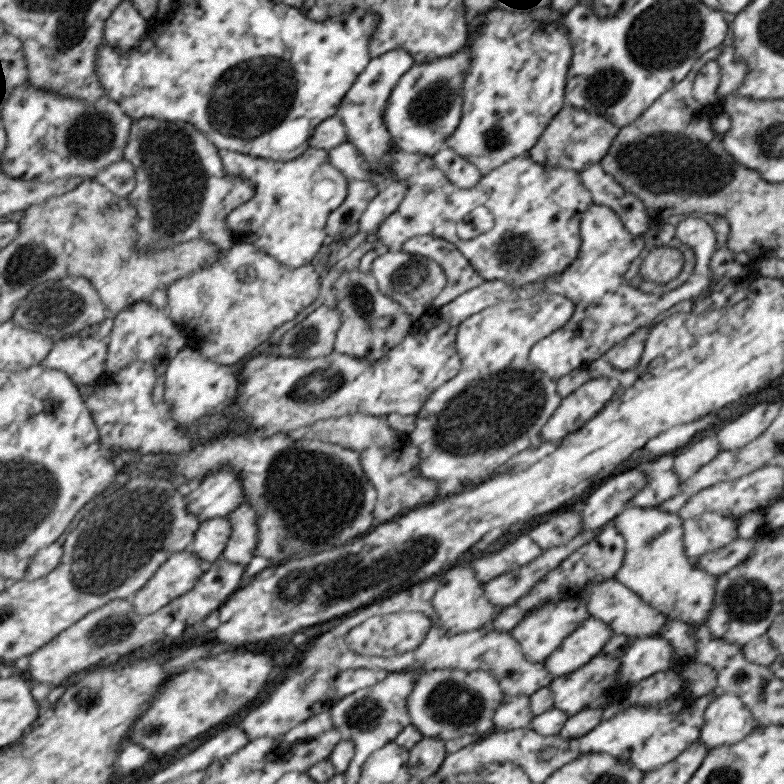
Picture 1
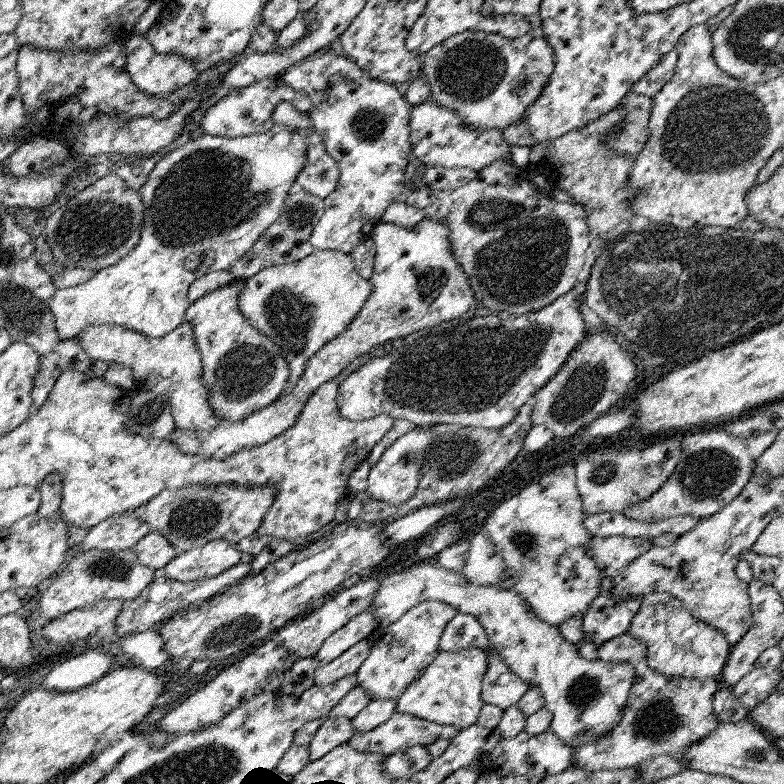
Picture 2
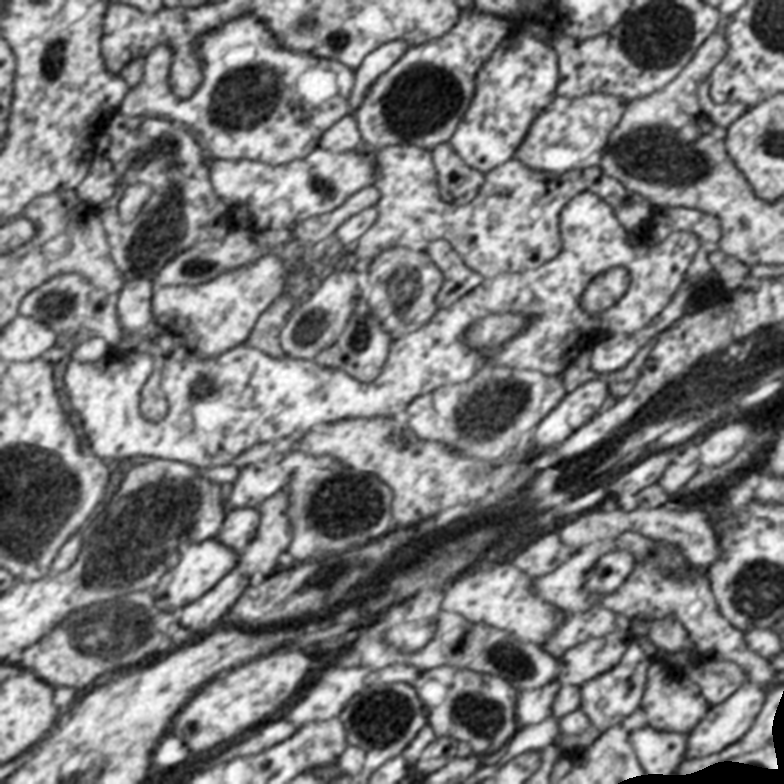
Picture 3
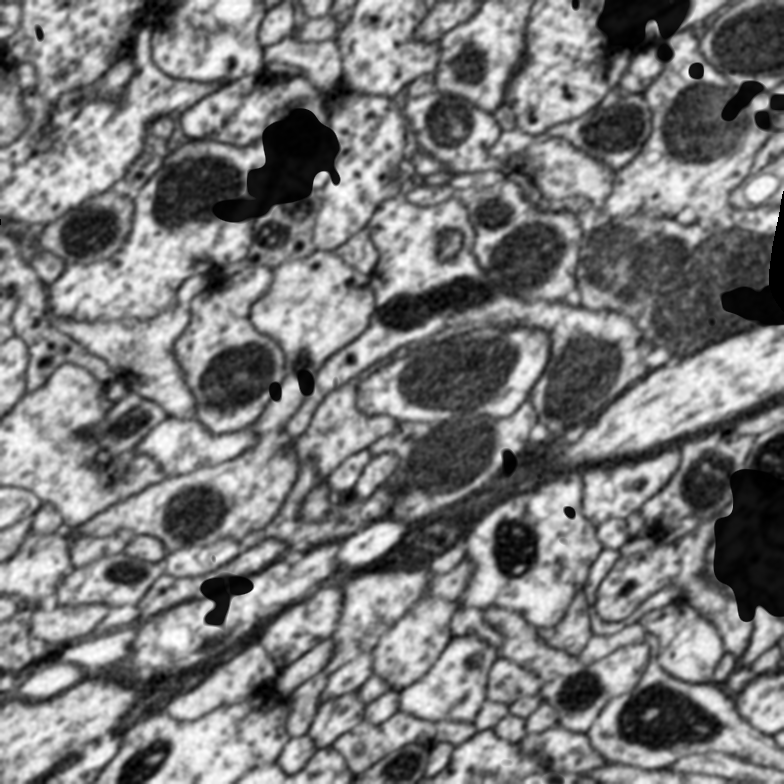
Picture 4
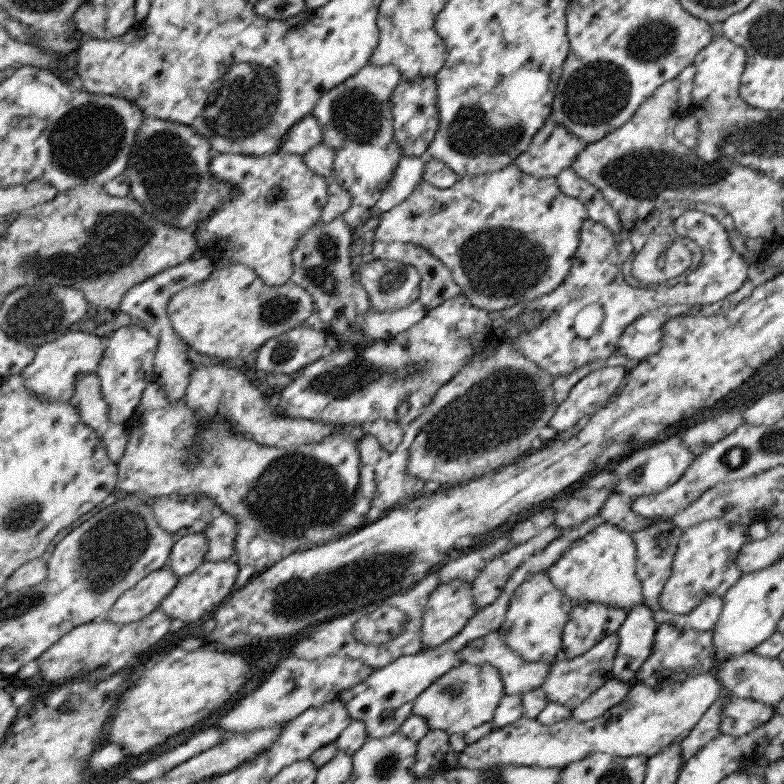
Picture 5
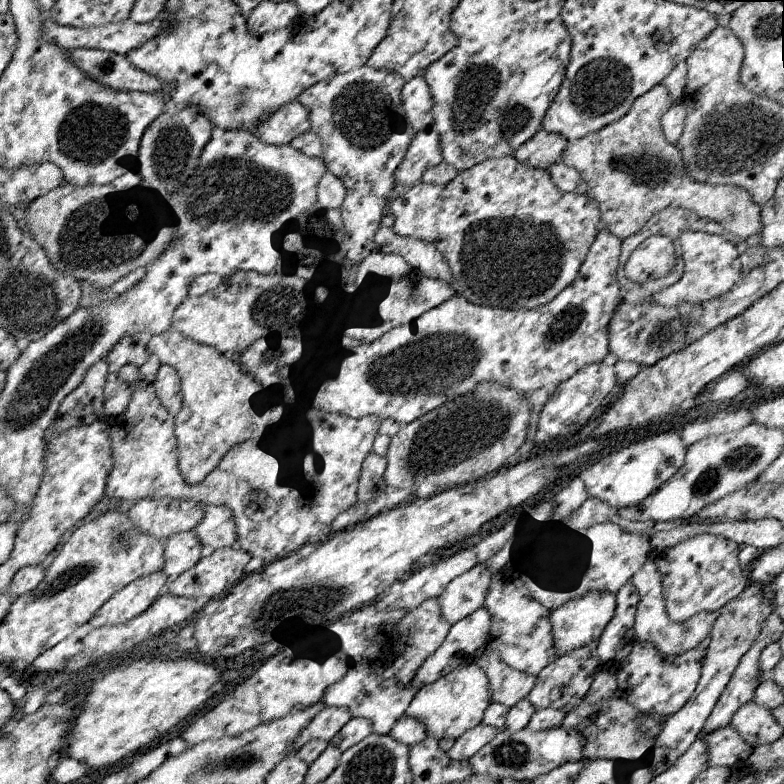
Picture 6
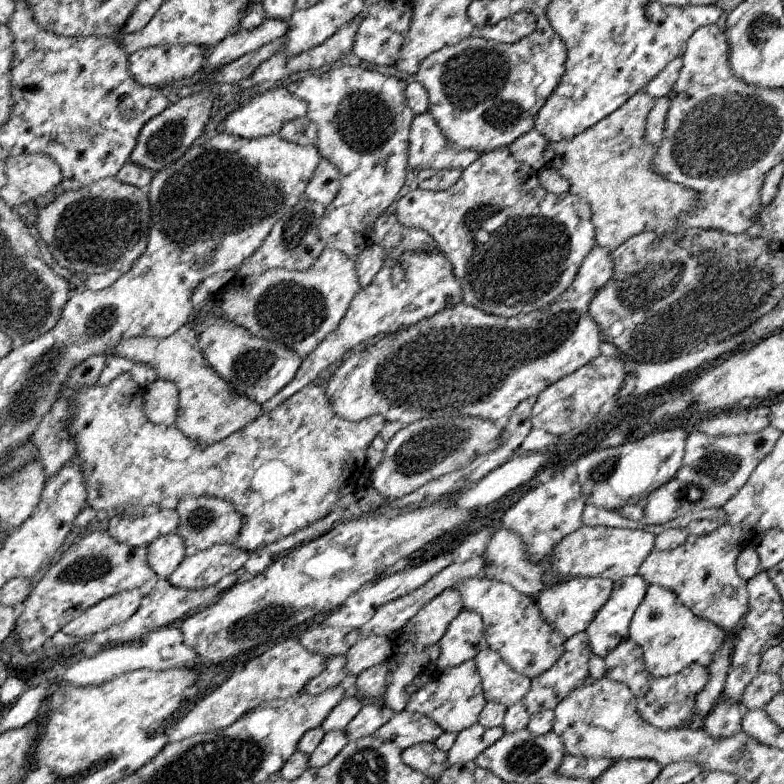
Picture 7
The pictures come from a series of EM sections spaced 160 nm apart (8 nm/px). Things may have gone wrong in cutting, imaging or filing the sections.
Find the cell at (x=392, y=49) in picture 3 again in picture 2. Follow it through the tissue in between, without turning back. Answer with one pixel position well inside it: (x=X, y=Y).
(x=365, y=124)

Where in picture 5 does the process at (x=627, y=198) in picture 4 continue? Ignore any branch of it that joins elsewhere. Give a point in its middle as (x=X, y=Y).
(x=776, y=136)

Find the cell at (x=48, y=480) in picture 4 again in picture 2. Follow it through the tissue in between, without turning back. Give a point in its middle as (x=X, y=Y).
(x=81, y=434)

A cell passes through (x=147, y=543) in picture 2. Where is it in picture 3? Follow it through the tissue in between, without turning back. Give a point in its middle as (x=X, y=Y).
(x=242, y=526)

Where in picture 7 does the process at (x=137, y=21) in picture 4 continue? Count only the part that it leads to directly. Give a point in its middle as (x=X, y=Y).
(x=96, y=2)

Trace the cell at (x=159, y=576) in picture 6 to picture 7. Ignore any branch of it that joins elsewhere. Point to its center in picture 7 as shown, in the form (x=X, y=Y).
(x=119, y=608)

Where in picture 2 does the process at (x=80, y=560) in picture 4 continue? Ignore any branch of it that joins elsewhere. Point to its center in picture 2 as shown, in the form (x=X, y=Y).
(x=121, y=532)

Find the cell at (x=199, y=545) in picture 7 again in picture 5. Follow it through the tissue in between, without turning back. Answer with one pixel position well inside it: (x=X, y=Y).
(x=223, y=532)

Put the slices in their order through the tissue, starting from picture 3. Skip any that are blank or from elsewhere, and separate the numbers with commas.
3, 1, 5, 6, 7, 2, 4

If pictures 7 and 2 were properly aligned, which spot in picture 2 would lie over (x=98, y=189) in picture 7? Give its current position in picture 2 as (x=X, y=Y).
(x=98, y=189)

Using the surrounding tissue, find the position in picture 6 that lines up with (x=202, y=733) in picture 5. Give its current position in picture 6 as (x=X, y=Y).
(x=195, y=739)

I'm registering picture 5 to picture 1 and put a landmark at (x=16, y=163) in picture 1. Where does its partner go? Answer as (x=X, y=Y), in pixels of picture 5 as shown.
(x=9, y=169)

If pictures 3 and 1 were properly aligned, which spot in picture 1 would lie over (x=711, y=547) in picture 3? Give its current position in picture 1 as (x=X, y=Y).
(x=701, y=546)

